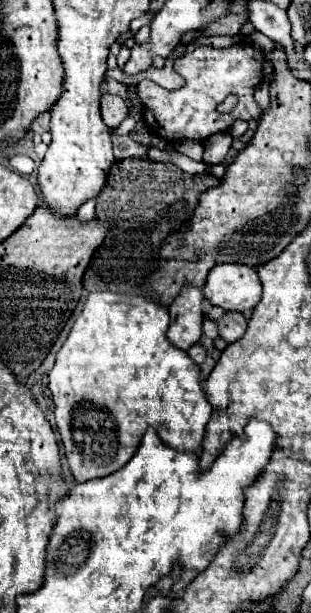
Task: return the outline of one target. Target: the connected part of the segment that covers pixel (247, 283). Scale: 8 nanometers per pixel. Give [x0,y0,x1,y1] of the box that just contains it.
[203,263,261,311]

